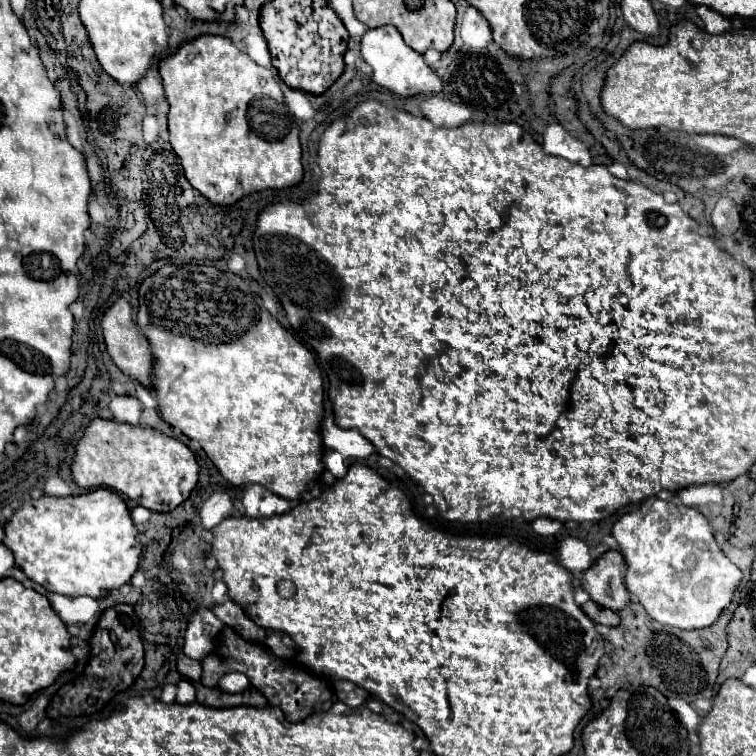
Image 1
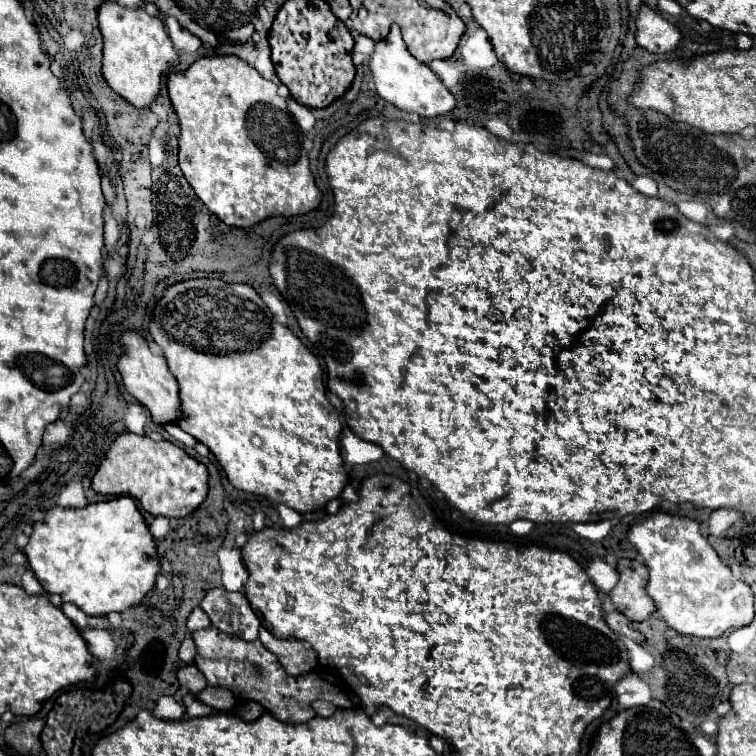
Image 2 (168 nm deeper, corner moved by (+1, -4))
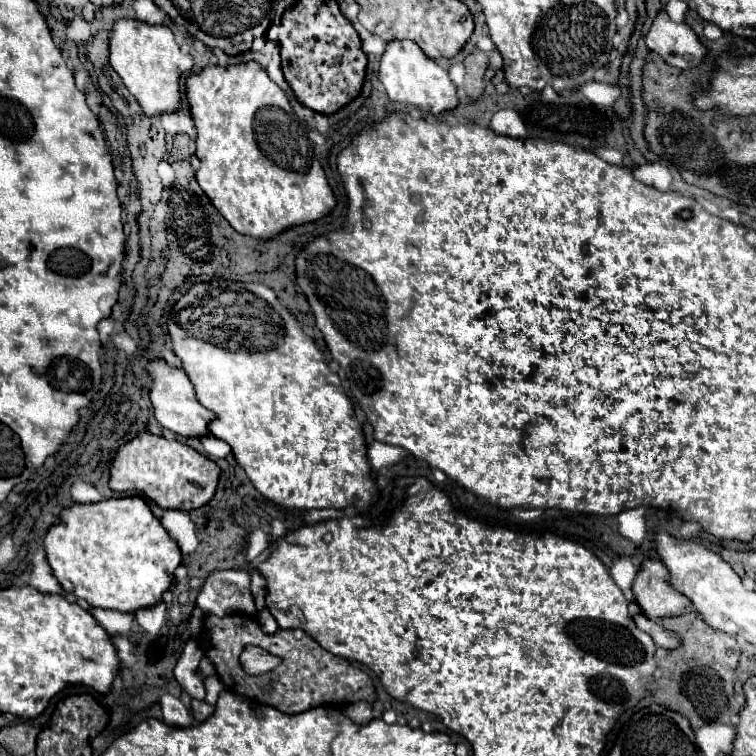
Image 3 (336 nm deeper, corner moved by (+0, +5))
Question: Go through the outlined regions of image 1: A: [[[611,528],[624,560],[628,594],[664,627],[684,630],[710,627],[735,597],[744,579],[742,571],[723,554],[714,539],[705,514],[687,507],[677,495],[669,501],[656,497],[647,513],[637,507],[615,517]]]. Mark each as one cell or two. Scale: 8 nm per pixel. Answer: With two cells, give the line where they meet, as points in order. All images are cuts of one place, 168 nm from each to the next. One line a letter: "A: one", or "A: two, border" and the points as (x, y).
A: one

